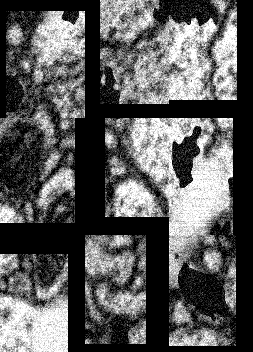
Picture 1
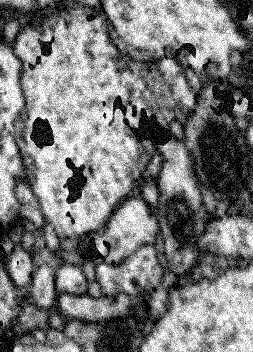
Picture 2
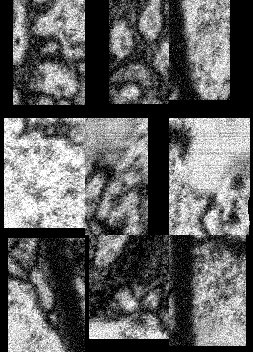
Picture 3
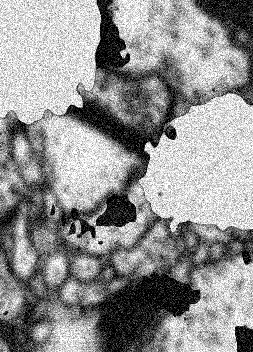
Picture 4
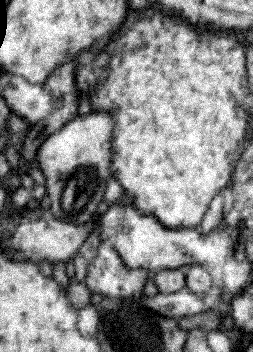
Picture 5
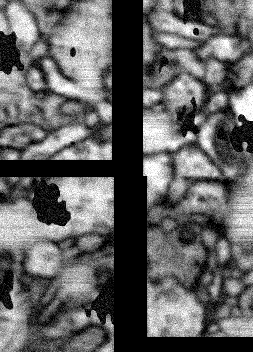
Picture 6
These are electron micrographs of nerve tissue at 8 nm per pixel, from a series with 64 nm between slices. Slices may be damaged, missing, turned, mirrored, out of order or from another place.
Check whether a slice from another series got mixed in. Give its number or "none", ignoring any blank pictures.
6

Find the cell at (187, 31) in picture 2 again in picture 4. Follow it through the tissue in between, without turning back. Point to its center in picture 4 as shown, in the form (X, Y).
(158, 28)

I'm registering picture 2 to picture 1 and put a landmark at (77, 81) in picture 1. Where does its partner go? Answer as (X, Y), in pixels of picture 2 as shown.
(180, 70)

